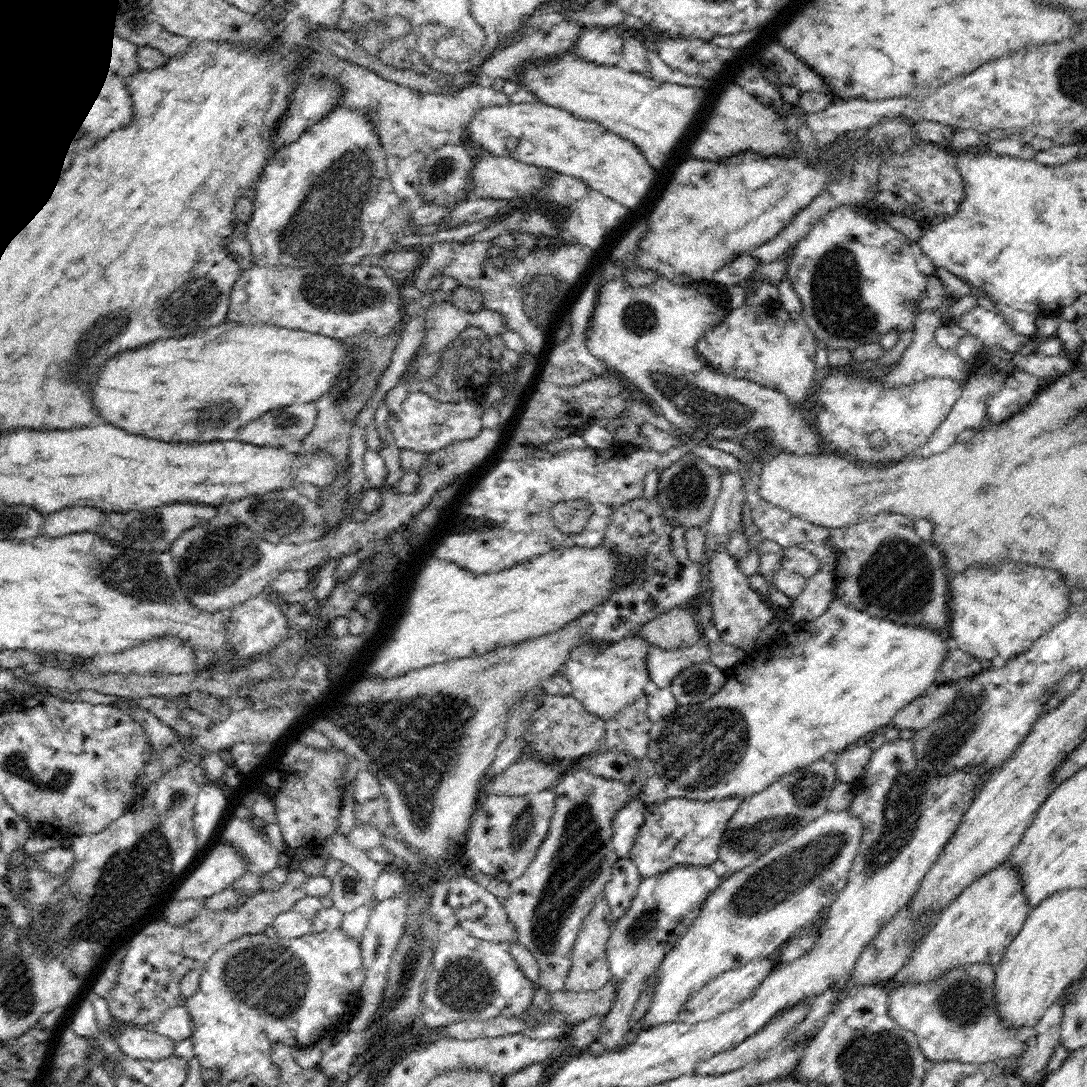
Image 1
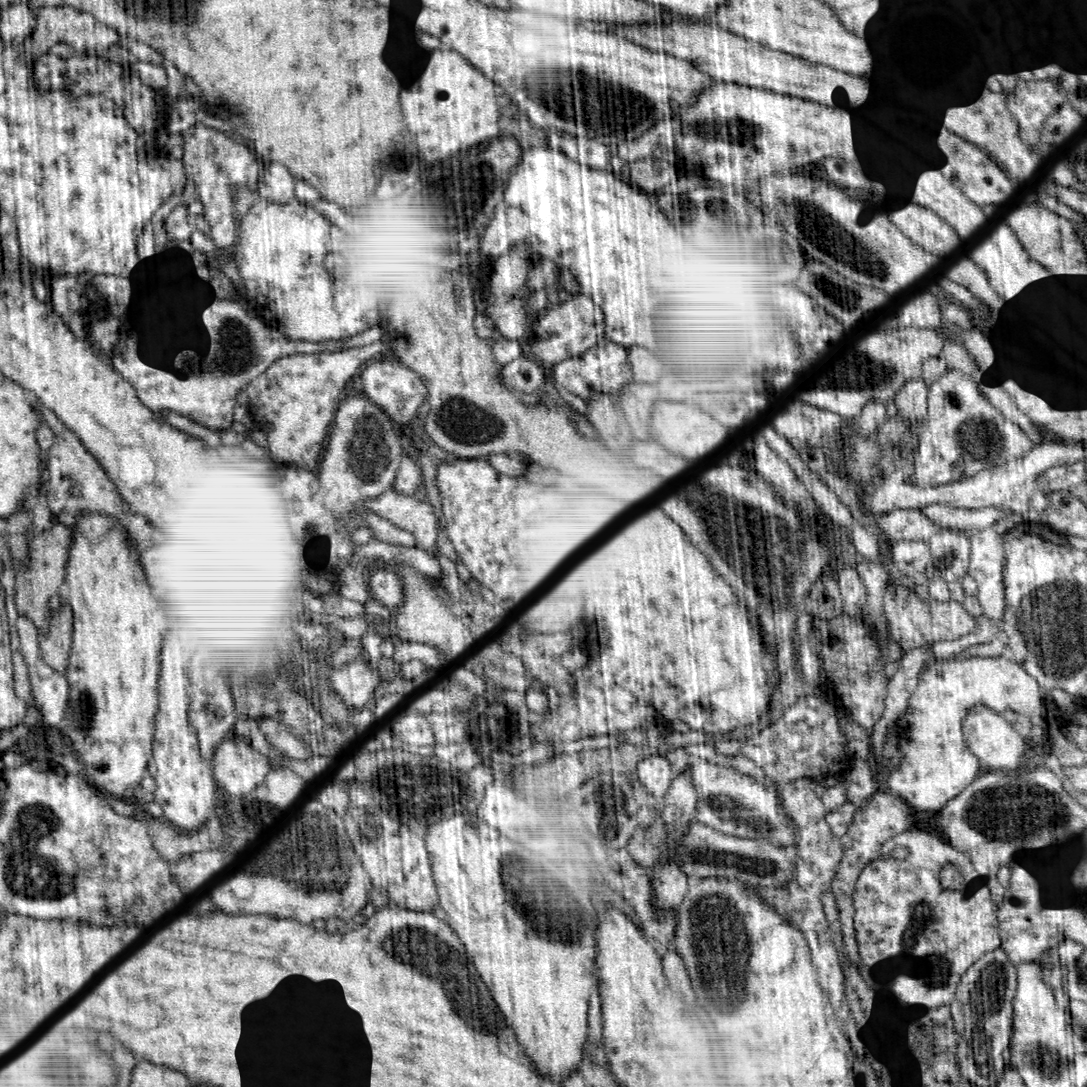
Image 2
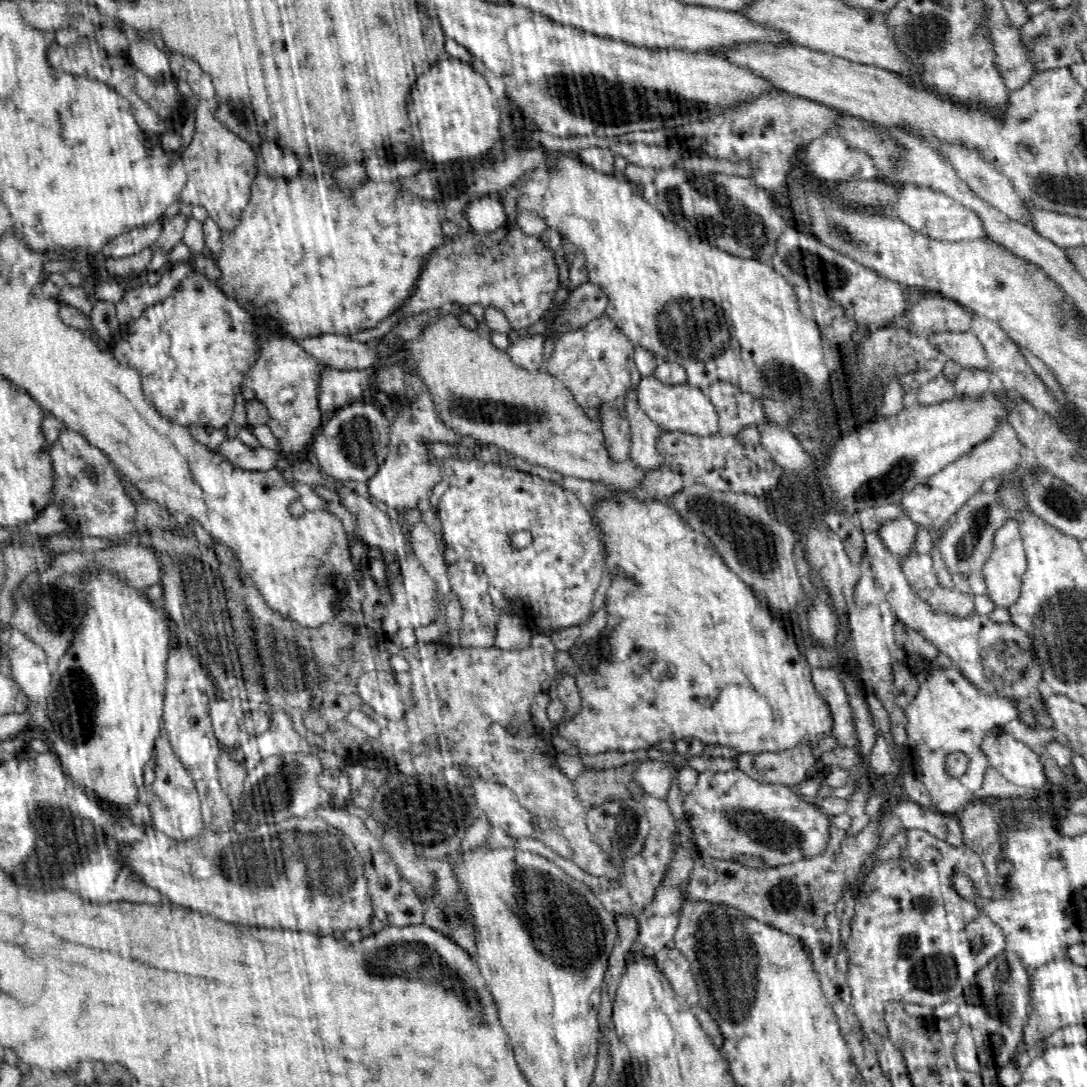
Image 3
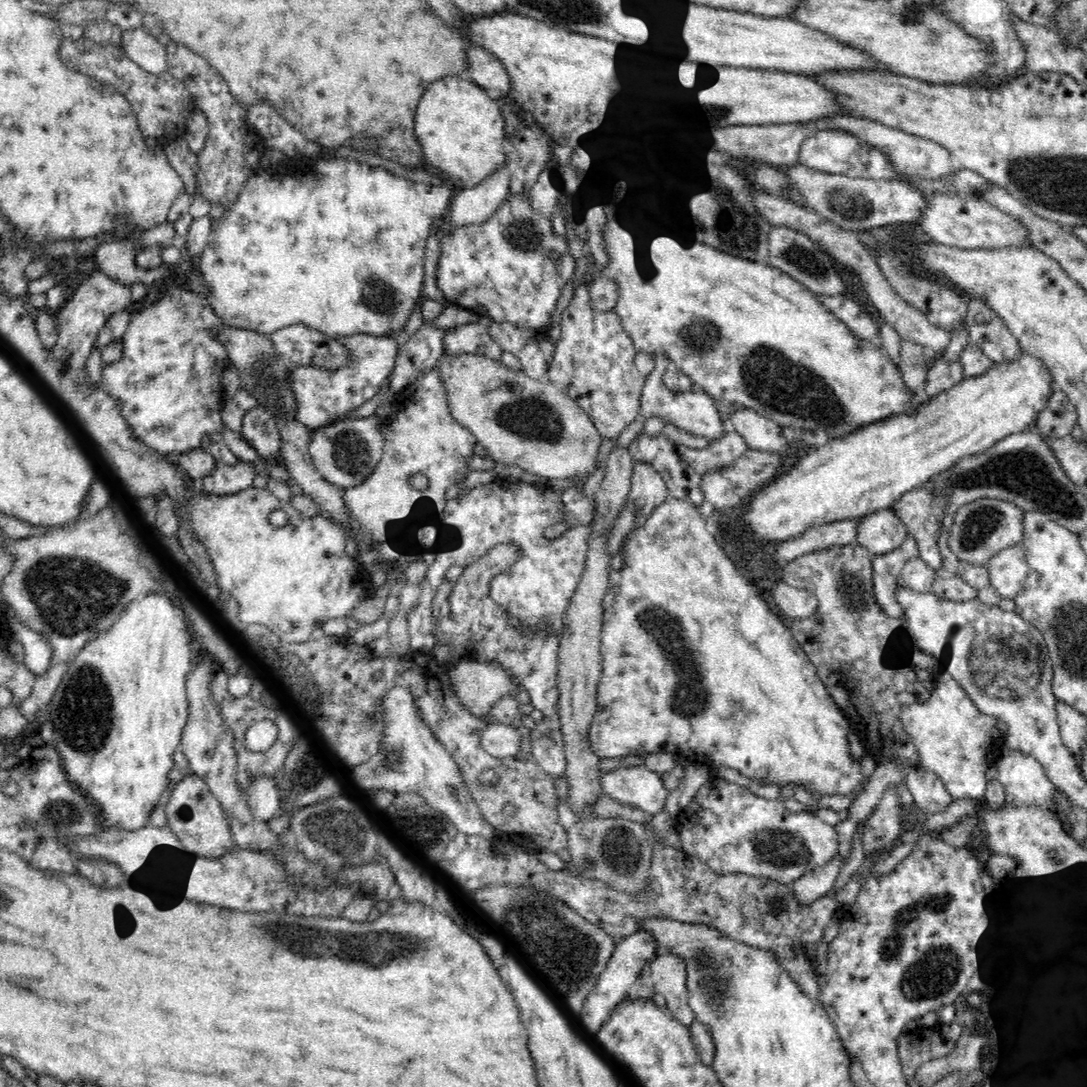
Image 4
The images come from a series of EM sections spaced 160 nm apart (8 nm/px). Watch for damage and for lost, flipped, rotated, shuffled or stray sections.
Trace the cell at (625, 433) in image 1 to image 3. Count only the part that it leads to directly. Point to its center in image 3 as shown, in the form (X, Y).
(424, 543)

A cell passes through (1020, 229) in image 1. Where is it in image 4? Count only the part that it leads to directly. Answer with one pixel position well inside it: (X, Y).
(63, 155)

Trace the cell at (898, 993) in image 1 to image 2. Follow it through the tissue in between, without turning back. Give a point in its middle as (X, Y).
(867, 0)

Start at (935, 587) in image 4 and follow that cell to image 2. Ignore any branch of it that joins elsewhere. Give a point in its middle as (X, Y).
(909, 621)

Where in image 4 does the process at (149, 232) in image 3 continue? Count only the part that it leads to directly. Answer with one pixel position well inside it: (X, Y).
(118, 260)

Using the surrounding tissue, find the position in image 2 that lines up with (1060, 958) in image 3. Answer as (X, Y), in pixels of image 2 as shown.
(1058, 956)

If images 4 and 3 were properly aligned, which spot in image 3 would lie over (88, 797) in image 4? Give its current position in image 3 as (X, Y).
(81, 803)

